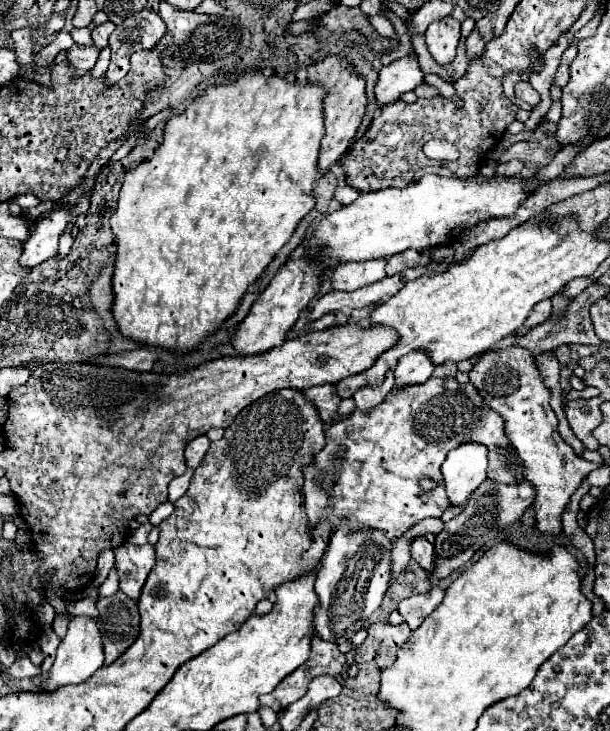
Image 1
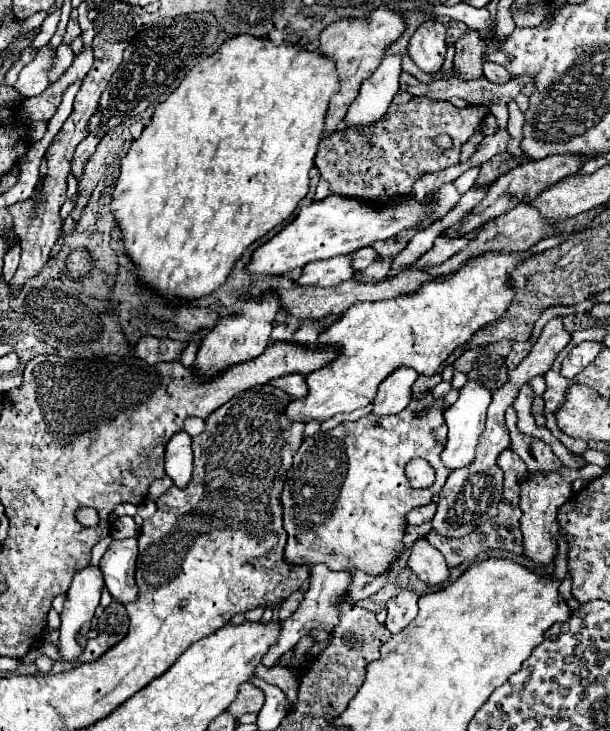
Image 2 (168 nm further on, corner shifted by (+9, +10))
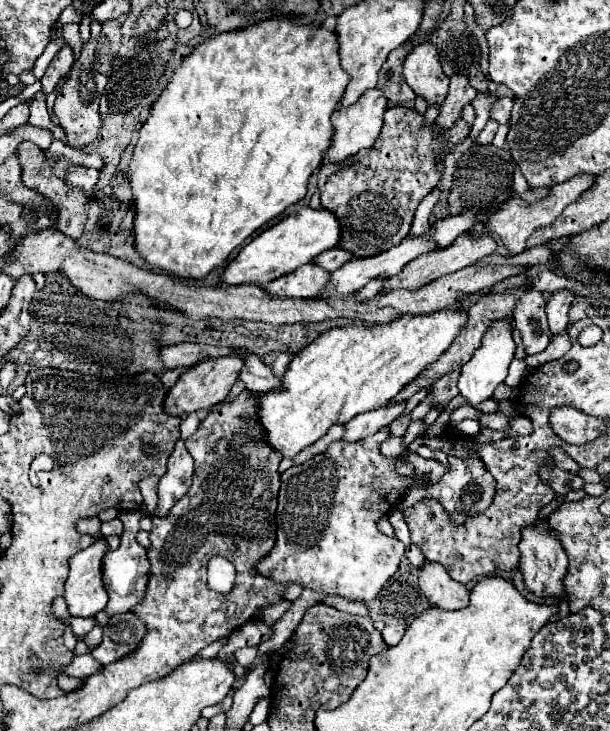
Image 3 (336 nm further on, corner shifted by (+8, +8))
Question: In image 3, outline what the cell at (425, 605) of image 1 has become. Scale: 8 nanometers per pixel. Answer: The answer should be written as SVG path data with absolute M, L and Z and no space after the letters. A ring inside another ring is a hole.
M386 625L385 628L381 630L381 636L383 636L385 644L387 644L387 646L395 646L395 644L399 644L399 640L403 638L406 628L406 626Z

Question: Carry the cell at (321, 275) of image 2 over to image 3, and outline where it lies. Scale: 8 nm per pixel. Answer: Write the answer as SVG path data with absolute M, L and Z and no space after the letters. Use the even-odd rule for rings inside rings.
M305 264L297 268L295 272L281 276L273 280L273 284L265 286L265 292L269 292L275 298L313 298L321 292L325 286L325 280L329 280L329 274L323 272L323 268L317 268L315 264Z

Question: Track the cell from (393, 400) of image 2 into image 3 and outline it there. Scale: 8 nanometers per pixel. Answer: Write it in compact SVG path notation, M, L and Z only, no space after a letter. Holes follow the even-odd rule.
M393 404L393 406L381 406L373 412L365 412L361 416L355 416L353 420L349 420L345 424L345 434L341 440L345 442L357 442L363 440L367 436L373 436L377 430L389 426L401 412L403 412L405 404Z

